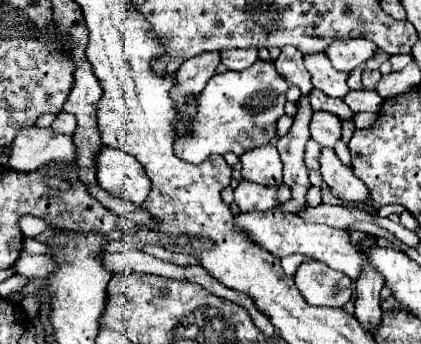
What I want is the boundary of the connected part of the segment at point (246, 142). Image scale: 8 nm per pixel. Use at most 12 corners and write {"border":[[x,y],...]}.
{"border":[[272,61],[214,75],[178,127],[176,155],[266,145],[284,115]]}

